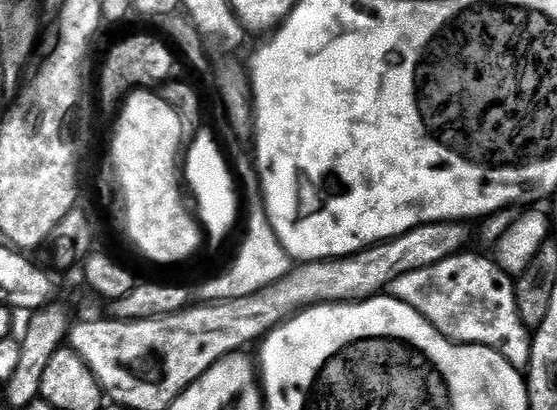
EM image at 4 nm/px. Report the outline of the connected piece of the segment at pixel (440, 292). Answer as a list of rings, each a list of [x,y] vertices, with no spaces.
[[[473,252],[456,253],[451,259],[443,259],[443,263],[435,263],[435,267],[399,275],[399,279],[389,285],[388,296],[415,307],[419,315],[426,317],[450,341],[503,347],[505,358],[513,366],[528,370],[533,342],[531,330],[519,319],[514,278],[492,256],[480,257]]]

